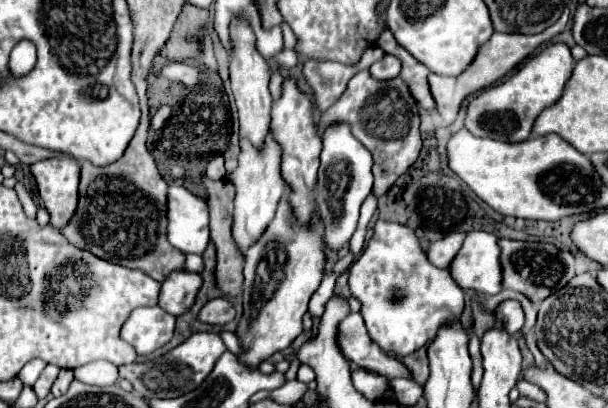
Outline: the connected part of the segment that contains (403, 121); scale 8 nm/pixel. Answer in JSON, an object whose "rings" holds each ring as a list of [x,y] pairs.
{"rings":[[[368,70],[354,74],[344,90],[344,94],[332,104],[318,122],[318,136],[324,134],[328,126],[334,124],[348,124],[352,134],[366,146],[374,158],[374,196],[380,198],[390,190],[398,176],[402,176],[418,158],[422,150],[420,138],[420,118],[418,118],[418,104],[408,92],[408,86],[400,80],[378,82],[370,78]]]}

